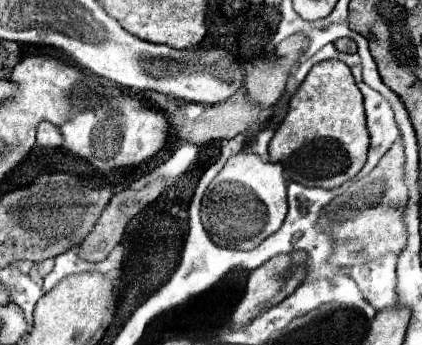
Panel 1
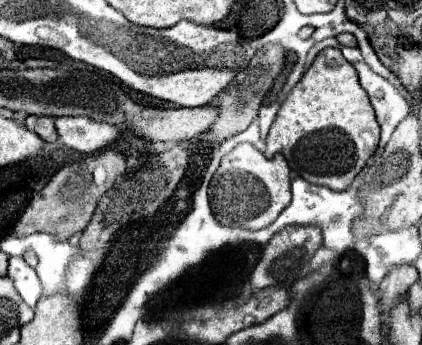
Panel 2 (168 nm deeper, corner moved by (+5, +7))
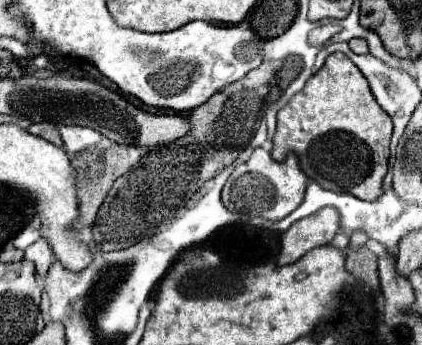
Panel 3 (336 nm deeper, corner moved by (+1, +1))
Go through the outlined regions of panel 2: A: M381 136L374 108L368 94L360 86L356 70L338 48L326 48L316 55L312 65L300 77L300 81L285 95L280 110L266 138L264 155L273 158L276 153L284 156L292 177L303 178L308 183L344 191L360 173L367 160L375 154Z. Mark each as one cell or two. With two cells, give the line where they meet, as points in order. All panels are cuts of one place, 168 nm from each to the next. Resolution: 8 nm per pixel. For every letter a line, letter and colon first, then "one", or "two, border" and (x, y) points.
A: one

